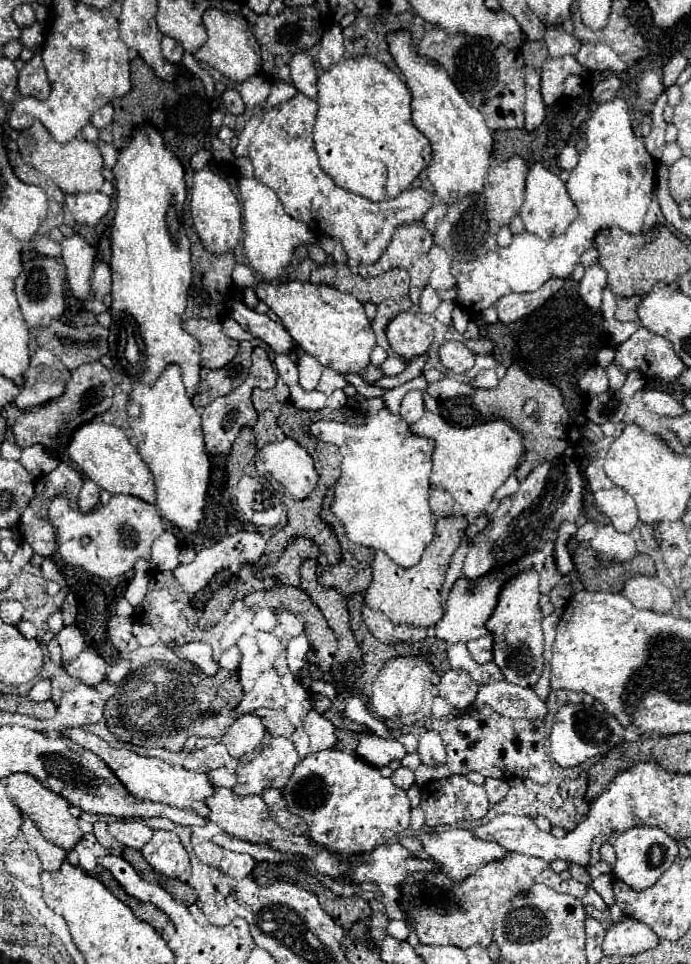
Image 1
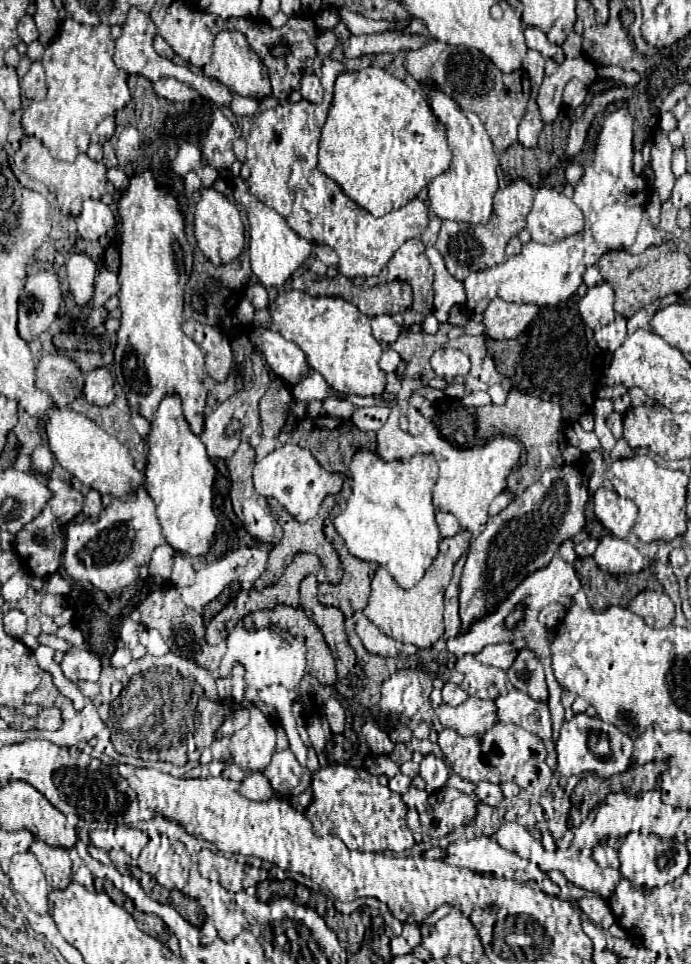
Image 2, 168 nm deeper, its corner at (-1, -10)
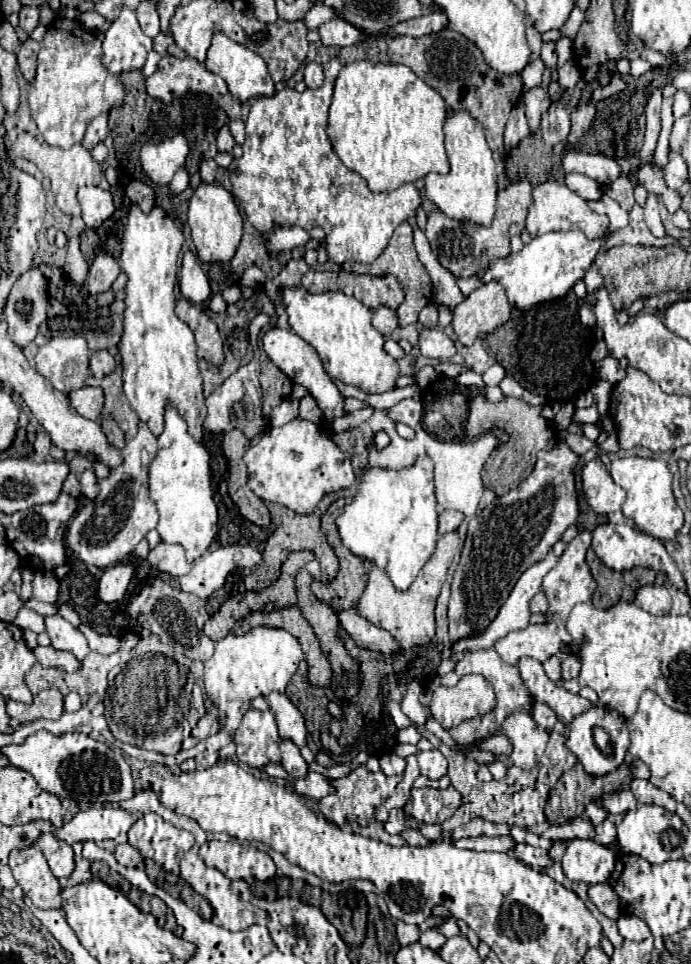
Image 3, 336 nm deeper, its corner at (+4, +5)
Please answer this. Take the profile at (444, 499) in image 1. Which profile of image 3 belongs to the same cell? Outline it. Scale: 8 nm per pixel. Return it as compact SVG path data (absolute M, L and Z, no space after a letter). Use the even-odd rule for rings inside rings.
M445 510L439 514L439 534L447 534L447 532L455 532L459 528L459 524L463 522L463 514L455 512L455 510Z

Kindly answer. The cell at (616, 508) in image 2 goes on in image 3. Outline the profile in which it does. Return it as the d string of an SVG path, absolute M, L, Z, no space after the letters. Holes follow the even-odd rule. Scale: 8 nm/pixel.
M599 458L591 460L581 468L581 482L587 504L597 514L621 510L621 504L625 502L625 490L613 482L611 474Z

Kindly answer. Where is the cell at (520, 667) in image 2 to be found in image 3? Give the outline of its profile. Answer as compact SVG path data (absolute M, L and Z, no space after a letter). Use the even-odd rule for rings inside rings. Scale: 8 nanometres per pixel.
M533 658L519 660L519 670L521 670L521 678L523 678L525 686L529 688L529 692L533 694L533 698L541 700L549 708L553 708L555 714L559 716L559 720L563 720L563 724L571 724L573 716L579 716L581 712L587 712L593 706L589 700L581 698L579 694L571 694L565 688L551 682L547 678L541 662L537 662Z

